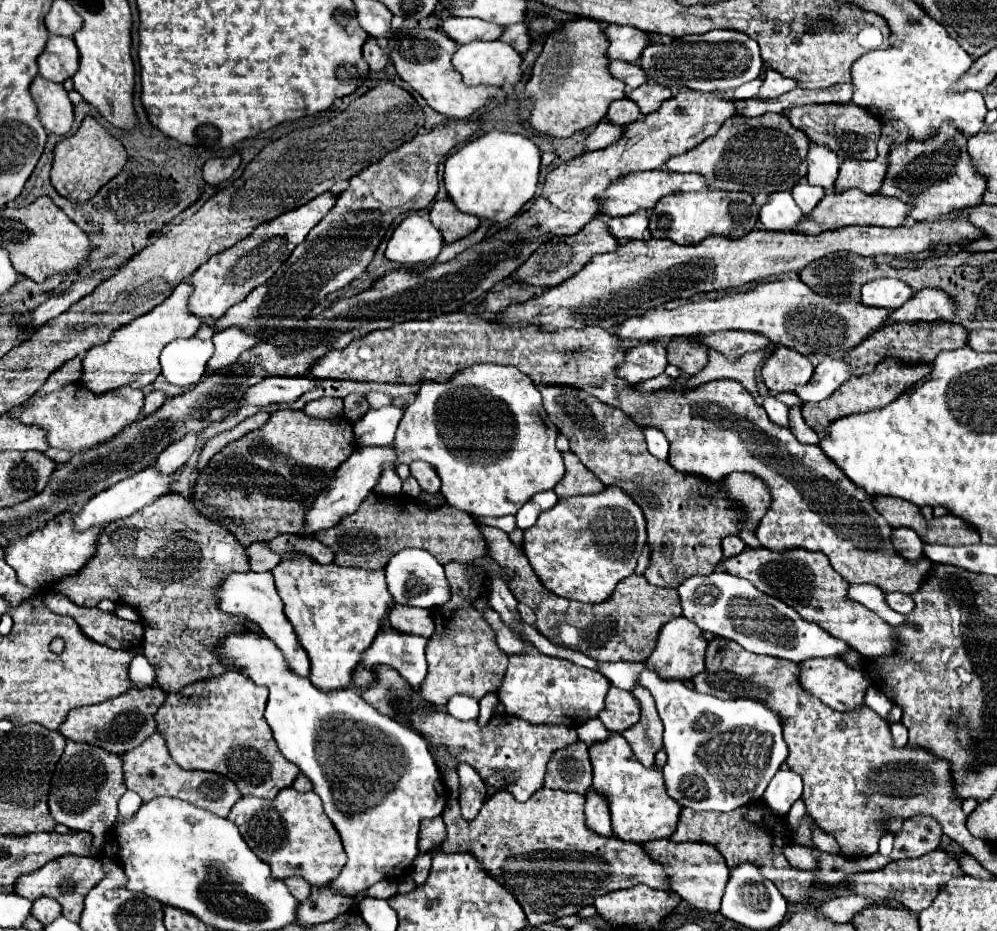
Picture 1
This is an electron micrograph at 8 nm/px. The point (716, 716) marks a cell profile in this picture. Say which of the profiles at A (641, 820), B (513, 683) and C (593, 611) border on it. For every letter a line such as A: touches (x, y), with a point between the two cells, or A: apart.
A: touches (667, 793)
B: touches (605, 677)
C: touches (622, 660)

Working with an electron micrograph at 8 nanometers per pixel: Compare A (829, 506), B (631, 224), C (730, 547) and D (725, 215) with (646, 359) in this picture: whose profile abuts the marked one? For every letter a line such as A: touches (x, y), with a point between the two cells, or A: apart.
A: touches (620, 377)
B: apart
C: apart
D: apart

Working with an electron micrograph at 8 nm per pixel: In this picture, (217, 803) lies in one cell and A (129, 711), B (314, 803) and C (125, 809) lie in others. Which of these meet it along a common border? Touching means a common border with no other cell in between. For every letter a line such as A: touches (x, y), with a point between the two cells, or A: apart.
A: touches (139, 744)
B: touches (232, 805)
C: touches (136, 793)

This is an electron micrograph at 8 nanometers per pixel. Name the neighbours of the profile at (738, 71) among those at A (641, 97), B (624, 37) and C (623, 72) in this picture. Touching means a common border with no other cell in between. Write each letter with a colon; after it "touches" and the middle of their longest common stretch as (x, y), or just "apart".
A: touches (661, 84)
B: touches (643, 51)
C: touches (644, 70)

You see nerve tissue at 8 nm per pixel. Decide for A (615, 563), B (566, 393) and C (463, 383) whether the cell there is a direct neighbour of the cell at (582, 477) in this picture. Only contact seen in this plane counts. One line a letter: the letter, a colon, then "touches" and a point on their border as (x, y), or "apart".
A: touches (582, 494)
B: touches (587, 468)
C: touches (564, 470)

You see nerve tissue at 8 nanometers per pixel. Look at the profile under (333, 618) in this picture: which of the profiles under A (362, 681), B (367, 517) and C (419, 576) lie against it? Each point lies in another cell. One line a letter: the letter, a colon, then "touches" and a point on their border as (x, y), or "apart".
A: touches (351, 676)
B: touches (358, 567)
C: touches (387, 586)

